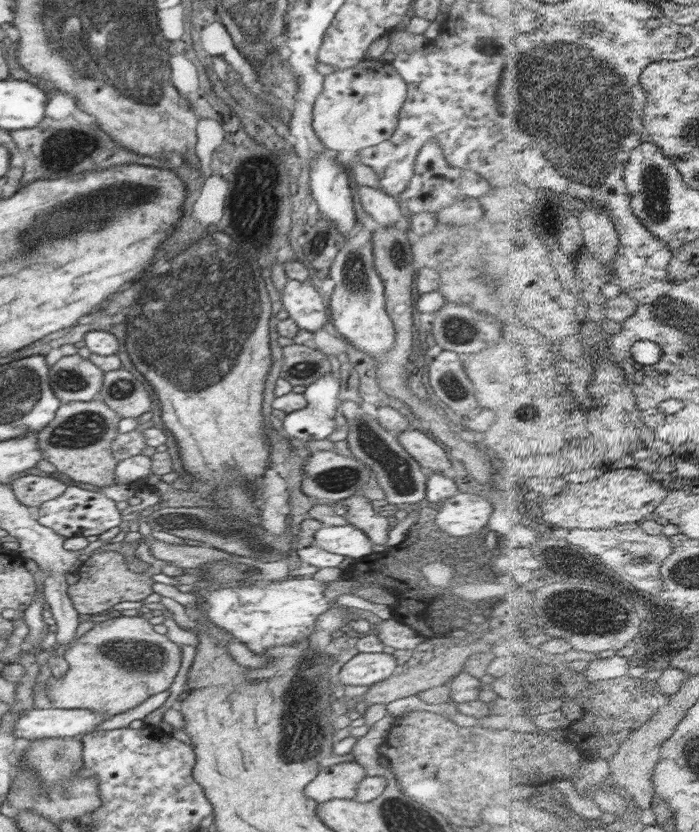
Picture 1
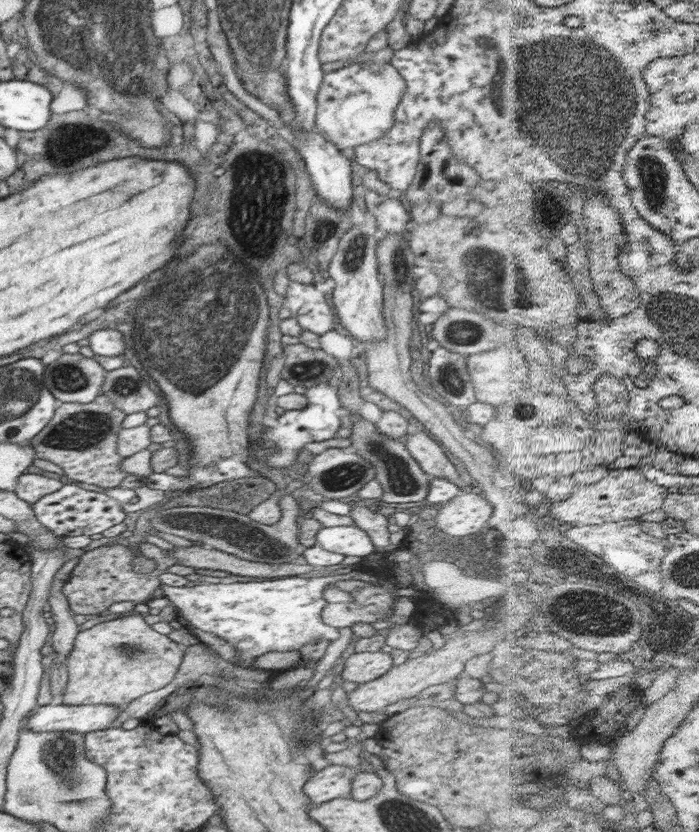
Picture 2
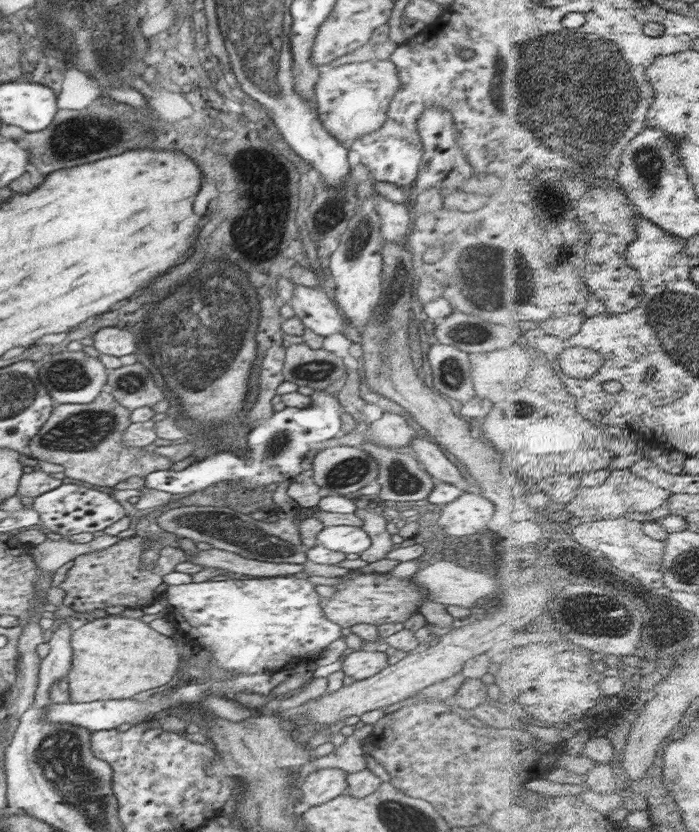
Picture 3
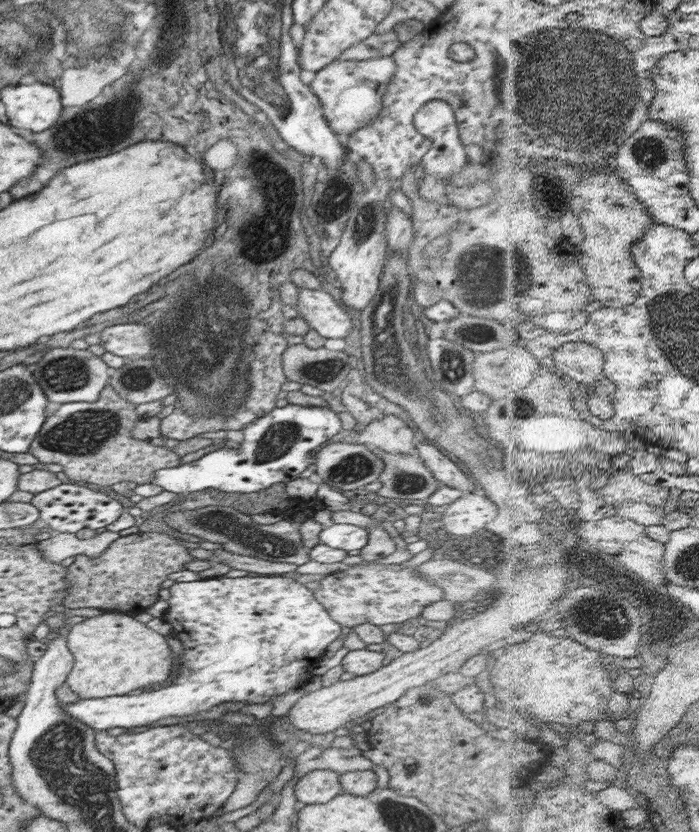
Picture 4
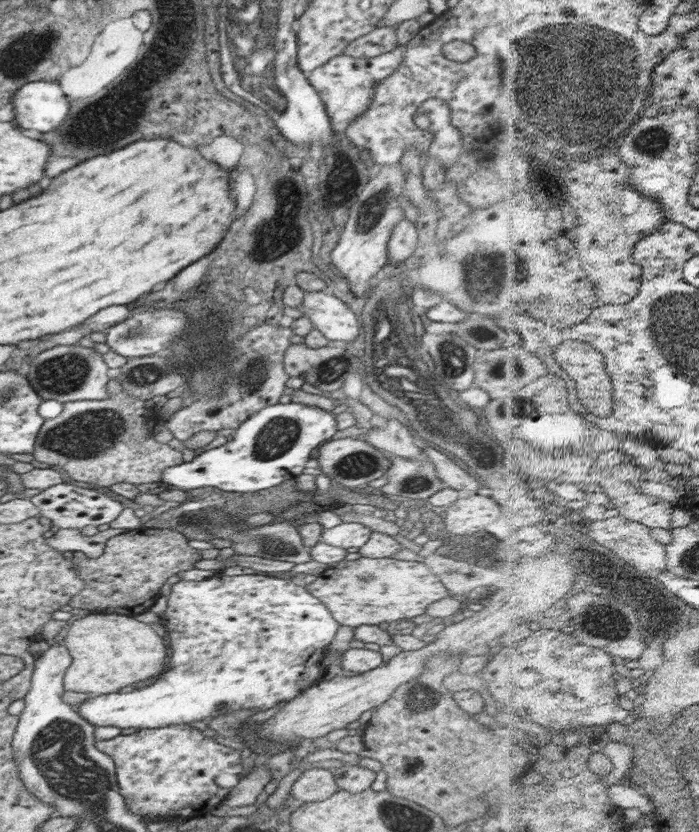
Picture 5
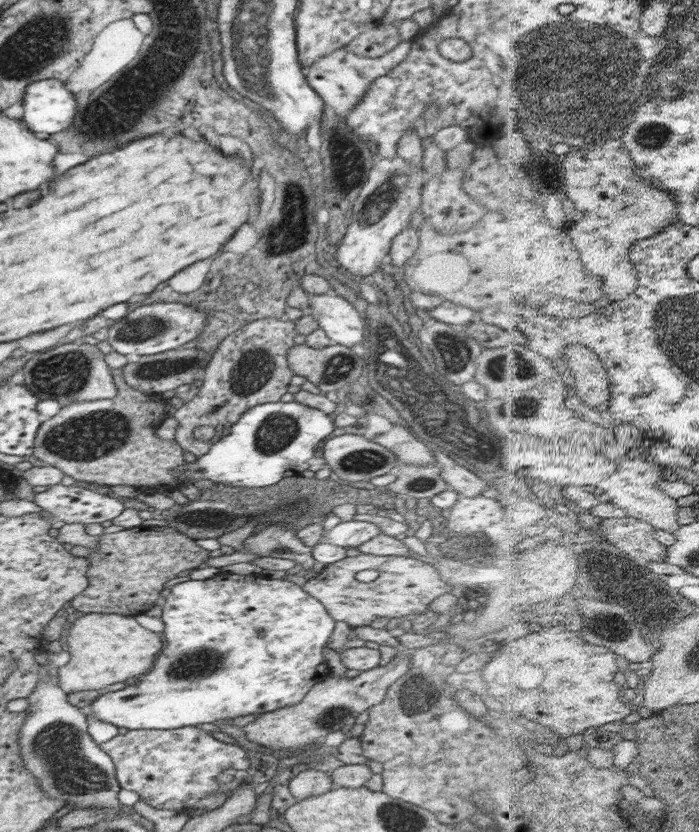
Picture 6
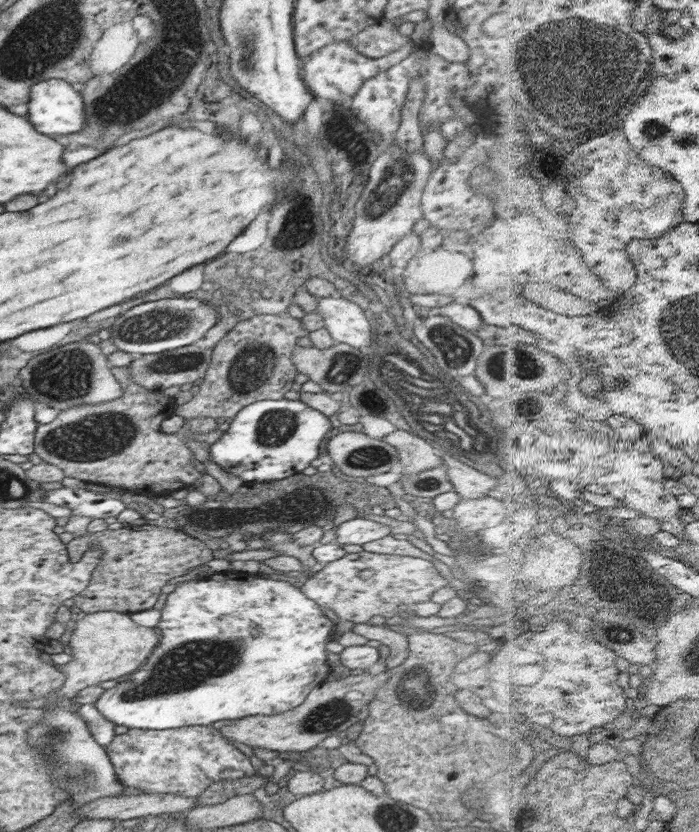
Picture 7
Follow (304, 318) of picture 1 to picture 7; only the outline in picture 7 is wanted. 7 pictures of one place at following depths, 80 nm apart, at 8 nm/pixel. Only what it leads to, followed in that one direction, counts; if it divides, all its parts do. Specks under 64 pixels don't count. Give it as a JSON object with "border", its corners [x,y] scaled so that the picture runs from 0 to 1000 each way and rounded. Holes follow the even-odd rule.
{"border":[[[489,357],[454,358],[452,375],[464,385],[465,394],[481,412],[509,419],[529,413],[534,386],[509,364]]]}

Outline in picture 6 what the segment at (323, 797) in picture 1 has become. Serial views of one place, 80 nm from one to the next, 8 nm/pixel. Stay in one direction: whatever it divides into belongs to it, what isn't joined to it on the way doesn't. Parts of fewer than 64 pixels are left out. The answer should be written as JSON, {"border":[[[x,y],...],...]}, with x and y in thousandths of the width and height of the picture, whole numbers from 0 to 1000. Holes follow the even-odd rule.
{"border":[[[448,923],[426,925],[425,931],[413,939],[413,951],[426,962],[464,954],[478,946],[478,940],[469,930]]]}

